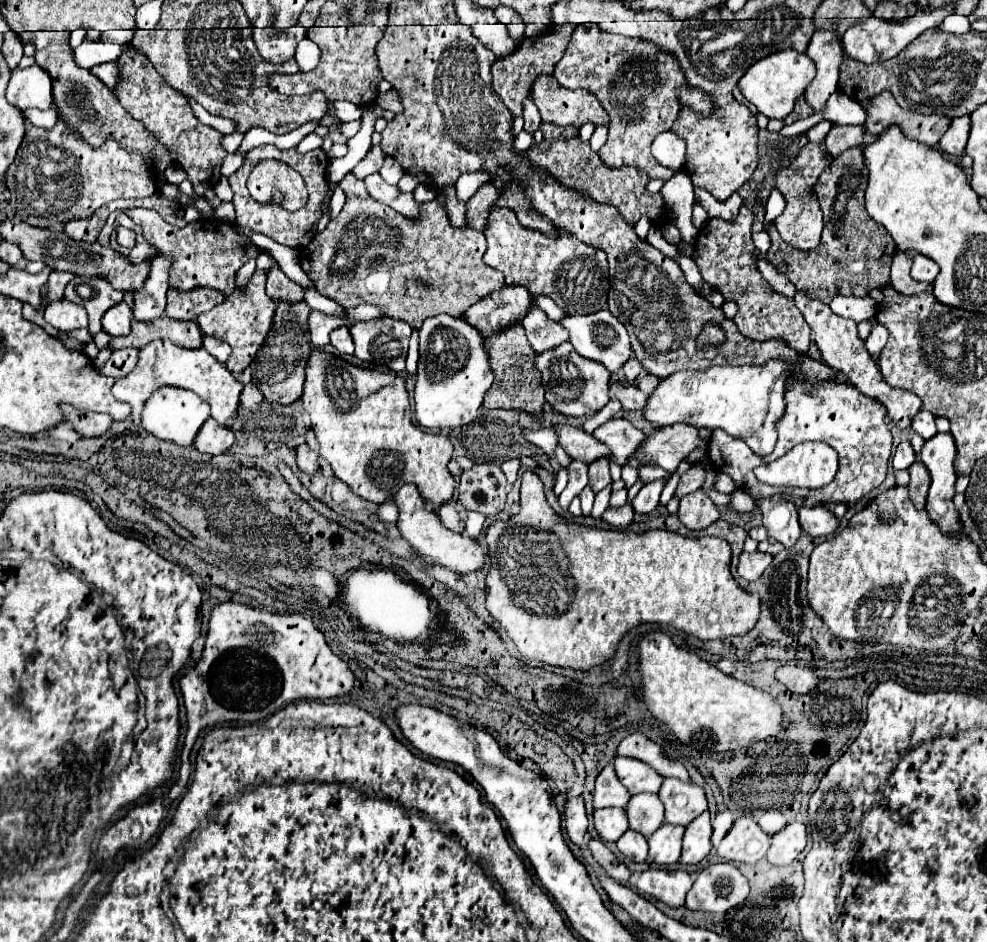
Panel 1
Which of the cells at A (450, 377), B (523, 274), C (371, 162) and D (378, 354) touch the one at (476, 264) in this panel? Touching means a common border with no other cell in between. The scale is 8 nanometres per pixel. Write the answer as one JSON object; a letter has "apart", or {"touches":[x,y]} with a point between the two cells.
{"A":{"touches":[448,315]},"B":{"touches":[486,263]},"C":{"touches":[356,176]},"D":{"touches":[400,319]}}

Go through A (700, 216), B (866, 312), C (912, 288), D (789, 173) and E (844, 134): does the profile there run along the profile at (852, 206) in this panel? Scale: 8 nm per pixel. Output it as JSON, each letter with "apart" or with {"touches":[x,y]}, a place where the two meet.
{"A":"apart","B":{"touches":[846,295]},"C":{"touches":[889,267]},"D":{"touches":[792,244]},"E":{"touches":[846,150]}}

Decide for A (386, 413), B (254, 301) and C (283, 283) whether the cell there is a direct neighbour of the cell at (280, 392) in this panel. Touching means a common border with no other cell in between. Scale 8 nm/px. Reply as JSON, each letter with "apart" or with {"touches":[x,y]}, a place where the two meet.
{"A":{"touches":[305,373]},"B":{"touches":[267,334]},"C":{"touches":[289,302]}}

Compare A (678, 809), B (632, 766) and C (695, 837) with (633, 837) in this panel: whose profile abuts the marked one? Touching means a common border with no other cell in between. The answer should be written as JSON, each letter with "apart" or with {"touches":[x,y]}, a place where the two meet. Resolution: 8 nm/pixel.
{"A":"apart","B":"apart","C":"apart"}

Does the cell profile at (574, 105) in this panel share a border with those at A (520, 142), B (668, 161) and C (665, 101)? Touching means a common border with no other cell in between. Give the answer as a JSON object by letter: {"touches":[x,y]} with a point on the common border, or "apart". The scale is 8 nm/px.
{"A":"apart","B":"apart","C":{"touches":[589,92]}}

